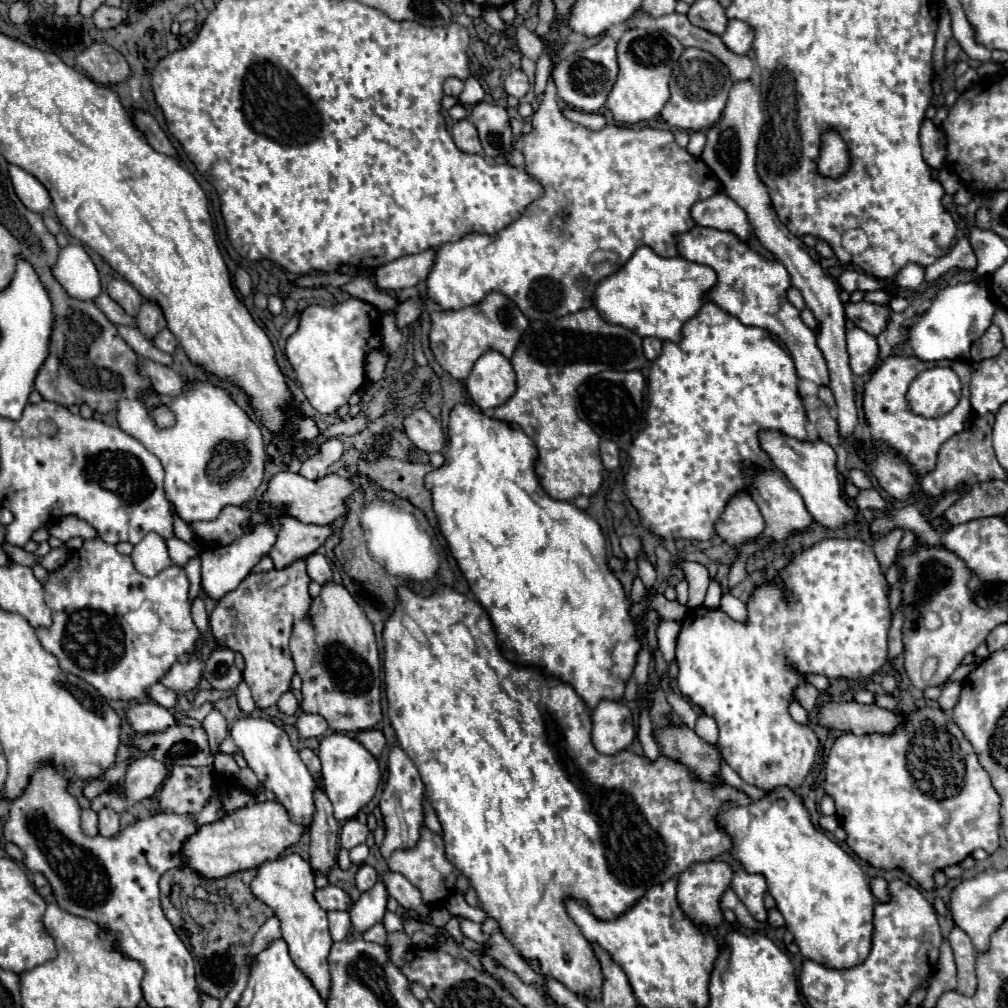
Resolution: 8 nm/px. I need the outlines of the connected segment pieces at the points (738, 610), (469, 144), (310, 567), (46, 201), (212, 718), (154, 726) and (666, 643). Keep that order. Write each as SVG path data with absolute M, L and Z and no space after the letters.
M723 594L721 596L721 606L719 606L723 612L727 612L733 620L747 620L747 608L745 608L745 604L739 600L739 598L735 598L733 594Z
M469 120L455 122L451 128L451 134L453 134L453 140L459 150L463 150L467 154L481 154L483 152L479 136L477 136L477 128Z
M311 554L305 558L307 562L307 574L311 580L315 580L319 586L325 586L333 580L333 572L331 572L331 566L327 562L327 558L323 554Z
M9 166L11 182L19 200L33 212L45 212L51 206L51 196L47 188L29 172L19 166Z
M213 710L205 720L203 720L203 728L207 730L207 736L209 736L209 750L211 754L217 754L219 750L219 744L227 738L227 722L225 718Z
M151 702L135 704L133 708L127 710L127 718L129 718L131 728L141 734L143 732L161 732L167 726L175 724L175 718L167 708L159 704L151 704Z
M659 618L659 624L657 624L657 642L659 642L659 652L661 652L661 656L663 656L663 660L667 664L671 664L675 660L675 640L677 640L679 630L681 630L679 622Z

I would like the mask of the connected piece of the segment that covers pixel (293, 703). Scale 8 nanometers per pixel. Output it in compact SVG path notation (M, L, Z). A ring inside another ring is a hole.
M289 690L289 692L285 692L283 696L281 696L281 700L277 702L277 706L279 706L279 710L281 712L285 712L285 714L295 714L295 708L299 708L299 702L295 700L295 694Z

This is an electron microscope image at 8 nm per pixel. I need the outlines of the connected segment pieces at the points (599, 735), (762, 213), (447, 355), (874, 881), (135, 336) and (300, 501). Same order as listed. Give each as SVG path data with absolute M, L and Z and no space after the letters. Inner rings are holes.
M601 700L591 712L593 744L601 754L619 754L637 736L631 710L621 702Z
M739 80L733 84L729 92L727 106L723 110L723 116L719 122L715 122L707 130L707 144L701 154L701 160L715 172L715 176L723 182L727 194L747 212L749 224L759 238L759 242L775 254L775 258L787 268L791 276L791 284L801 290L807 308L817 318L817 346L825 356L829 376L831 376L831 390L837 400L839 408L839 432L845 442L853 442L853 432L857 426L857 410L853 402L853 372L849 368L849 356L847 356L847 344L845 344L845 310L843 302L839 300L839 292L835 282L823 274L823 268L819 264L819 256L813 248L807 248L801 238L793 236L777 218L767 188L761 184L757 170L755 170L755 156L757 156L757 140L763 126L763 108L761 108L761 96L759 88L753 84L753 80Z
M491 292L481 304L467 306L461 310L445 310L431 314L433 328L429 334L431 350L445 372L449 372L457 380L467 380L473 364L487 352L497 350L505 358L511 358L521 342L521 336L529 328L529 320L523 312L511 302L507 296L499 292Z
M871 878L871 892L879 902L889 902L891 894L887 890L887 882L883 878Z
M119 326L119 334L123 336L123 340L125 340L139 356L149 358L149 360L159 362L159 364L165 364L165 366L171 366L171 364L173 364L171 354L161 352L159 348L155 348L153 342L149 342L135 326Z
M281 472L271 478L269 490L265 494L265 502L281 508L285 514L299 518L305 524L333 524L337 518L347 516L349 508L345 500L353 494L353 490L361 490L361 486L355 484L351 478L331 474L325 478L319 478L317 482L311 482L301 474Z

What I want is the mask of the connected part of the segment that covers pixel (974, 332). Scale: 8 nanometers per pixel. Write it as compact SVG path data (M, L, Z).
M965 282L947 286L933 298L929 310L909 328L907 346L913 356L933 362L933 360L971 360L969 350L975 340L979 340L987 328L993 324L997 306L991 300L989 288L979 282Z

